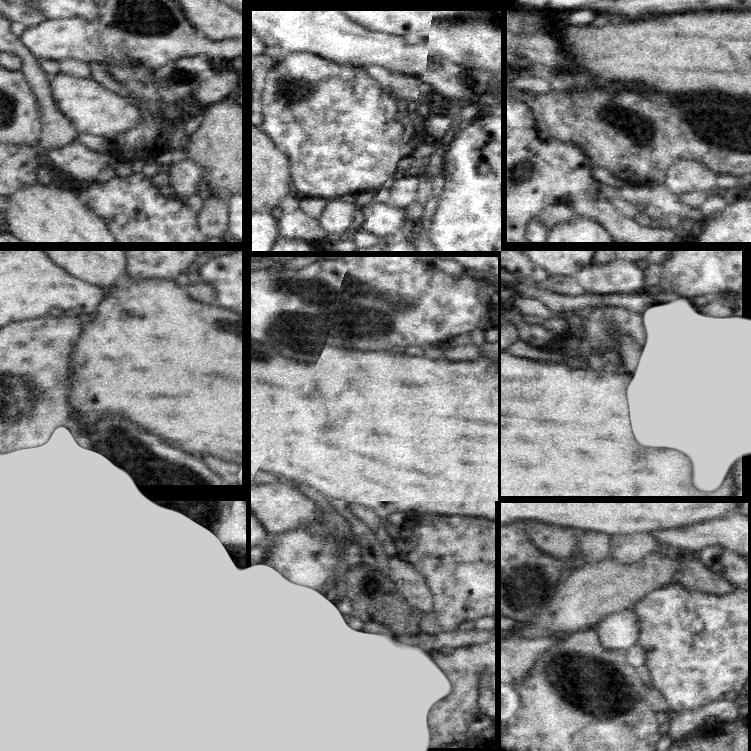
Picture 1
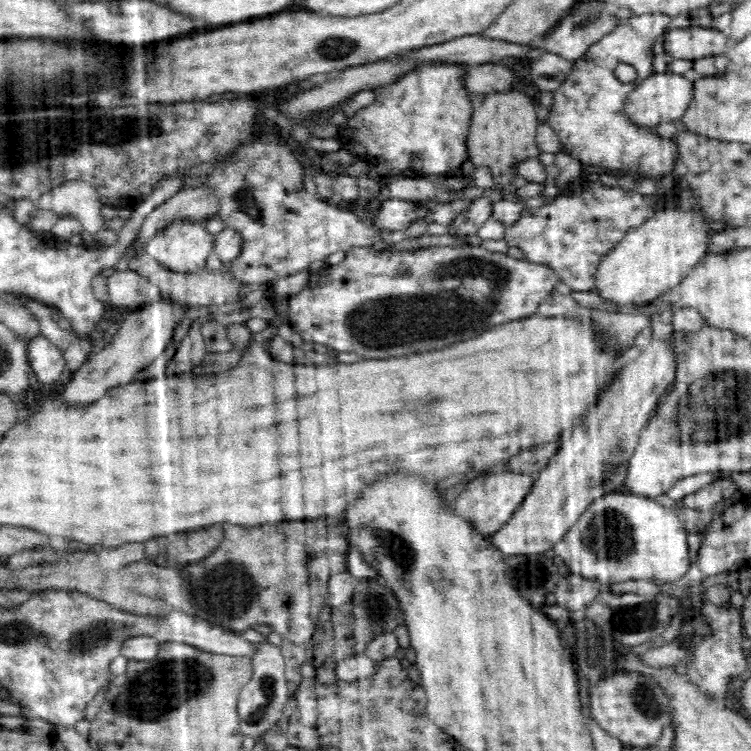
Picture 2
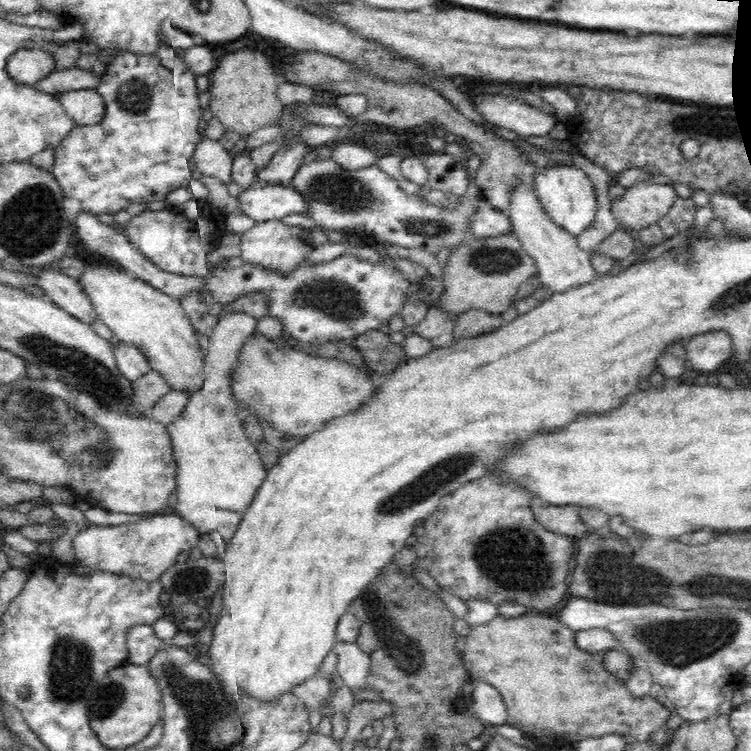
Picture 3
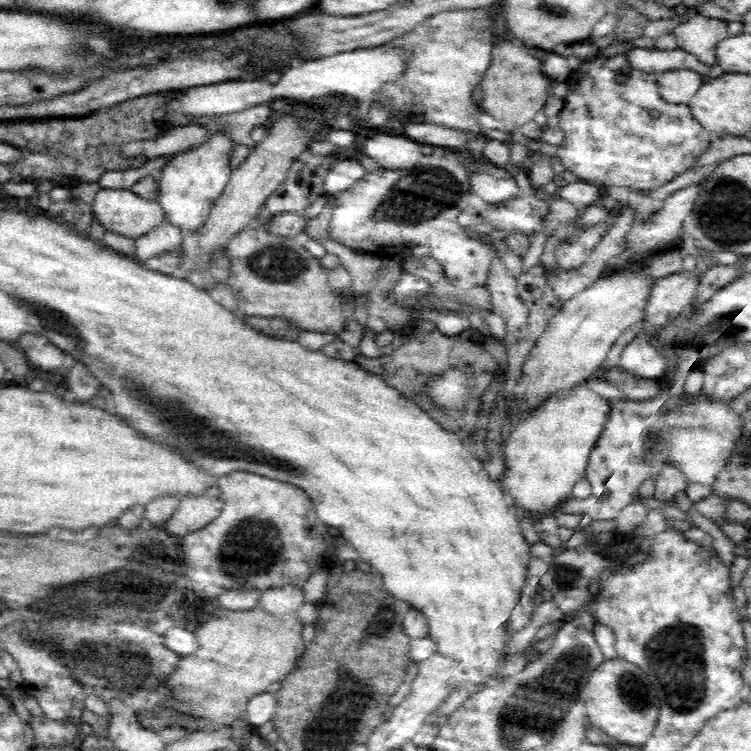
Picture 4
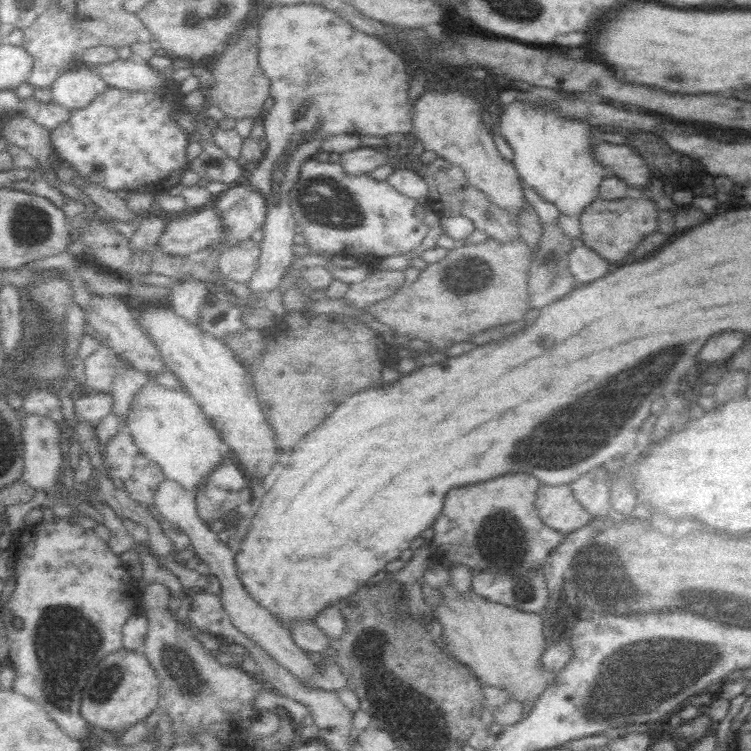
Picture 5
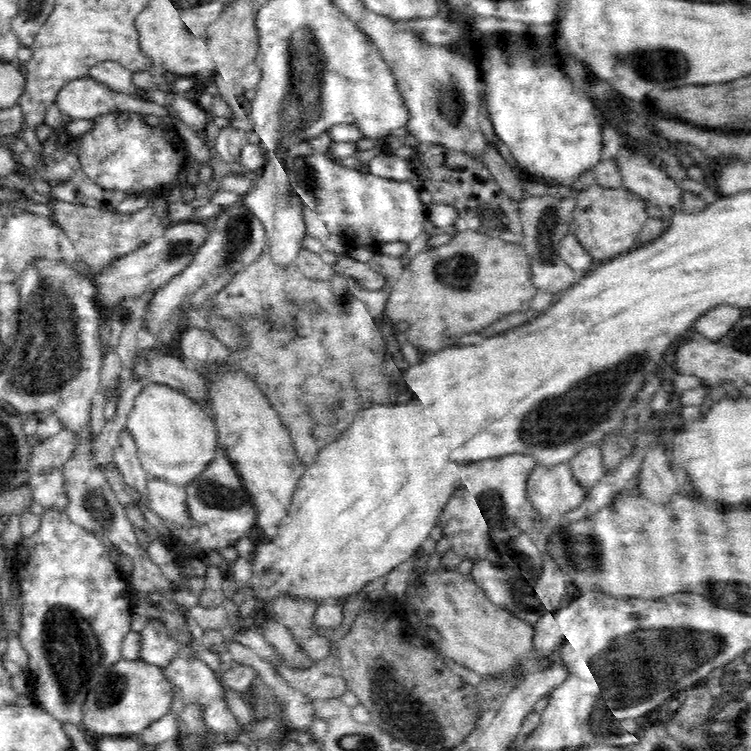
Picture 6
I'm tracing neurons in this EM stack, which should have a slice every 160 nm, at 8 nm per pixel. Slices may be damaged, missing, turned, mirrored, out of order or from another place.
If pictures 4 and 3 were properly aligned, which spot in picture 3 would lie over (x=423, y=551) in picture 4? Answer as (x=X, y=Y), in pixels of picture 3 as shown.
(x=332, y=547)

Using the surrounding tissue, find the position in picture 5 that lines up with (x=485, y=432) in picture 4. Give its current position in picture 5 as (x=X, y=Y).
(x=271, y=439)

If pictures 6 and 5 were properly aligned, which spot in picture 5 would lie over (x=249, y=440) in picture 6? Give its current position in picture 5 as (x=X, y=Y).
(x=241, y=428)

